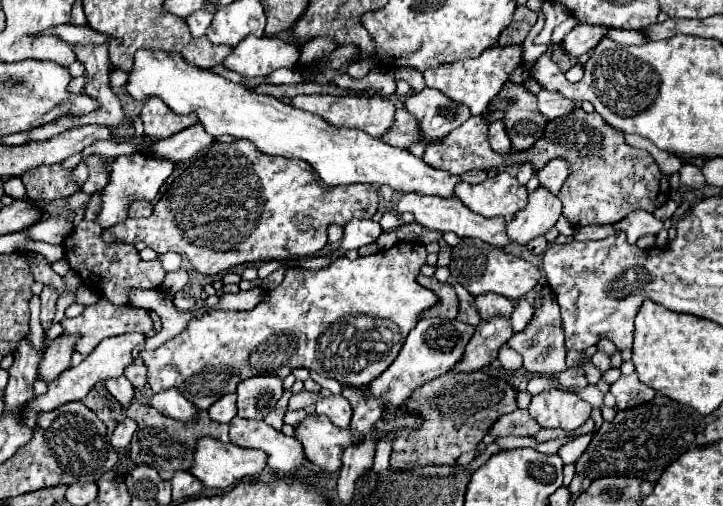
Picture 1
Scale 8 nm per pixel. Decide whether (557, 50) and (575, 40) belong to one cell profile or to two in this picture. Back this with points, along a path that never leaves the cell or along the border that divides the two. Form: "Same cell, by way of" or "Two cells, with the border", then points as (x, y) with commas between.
Two cells, with the border (561, 42), (563, 43), (564, 51), (568, 53), (569, 56), (581, 57), (585, 54), (588, 54)

